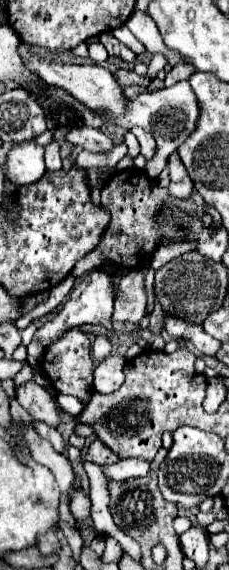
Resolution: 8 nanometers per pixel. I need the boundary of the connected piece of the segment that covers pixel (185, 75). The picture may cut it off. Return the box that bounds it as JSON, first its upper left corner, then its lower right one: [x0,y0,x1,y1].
[166,64,196,86]

